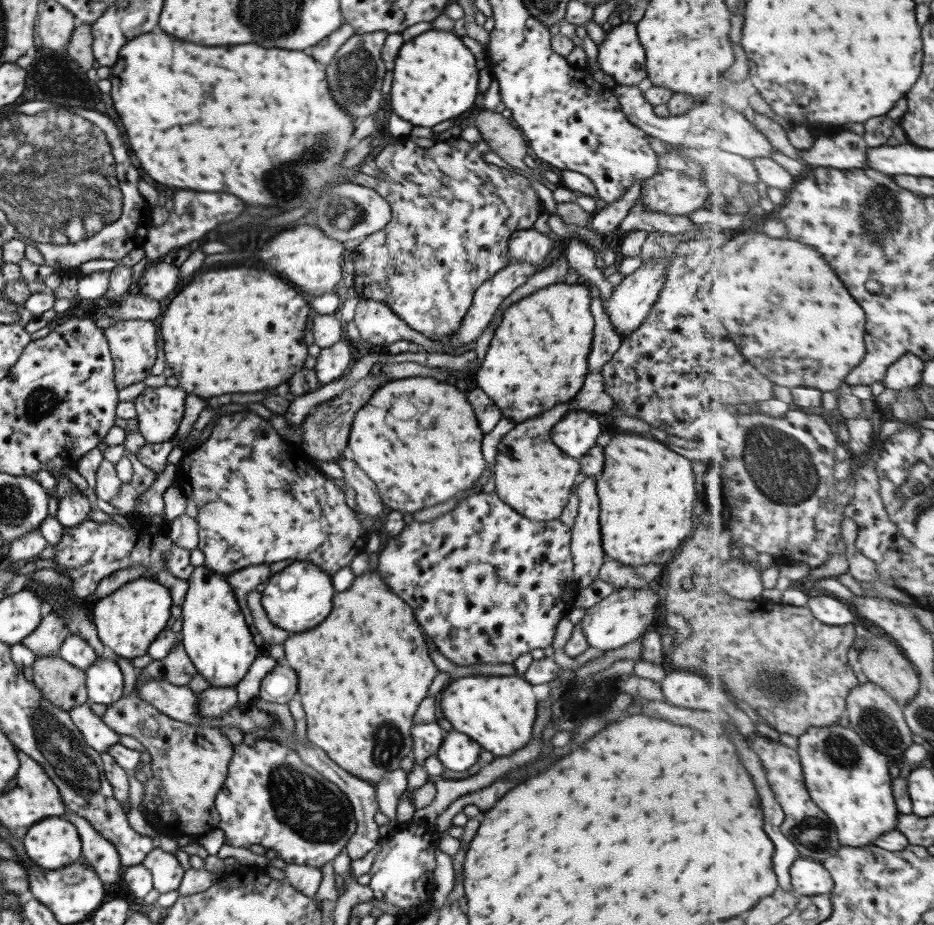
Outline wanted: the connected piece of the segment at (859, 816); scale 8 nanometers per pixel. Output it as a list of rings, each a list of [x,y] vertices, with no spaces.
[[[839,724],[811,727],[798,737],[806,785],[811,798],[833,822],[842,845],[871,847],[881,836],[895,831],[899,823],[889,760],[886,753],[867,744],[857,730]]]

